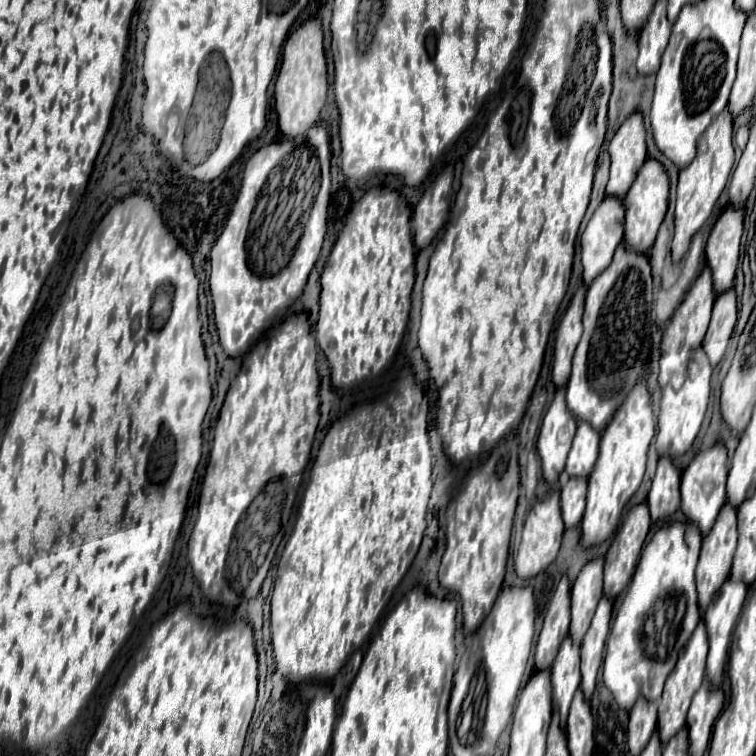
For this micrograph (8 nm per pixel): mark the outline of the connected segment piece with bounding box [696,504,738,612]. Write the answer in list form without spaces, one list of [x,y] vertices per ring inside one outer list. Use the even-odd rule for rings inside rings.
[[[726,504],[720,510],[720,516],[702,540],[702,552],[696,568],[696,584],[698,584],[698,606],[704,612],[708,602],[712,602],[714,594],[728,580],[732,558],[736,552],[738,530],[736,530],[736,508]],[[732,510],[734,510],[734,526],[732,526]]]

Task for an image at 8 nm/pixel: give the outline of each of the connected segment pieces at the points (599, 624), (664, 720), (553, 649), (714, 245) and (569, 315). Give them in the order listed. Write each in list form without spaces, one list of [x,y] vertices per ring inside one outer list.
[[[602,598],[596,614],[592,618],[592,624],[584,636],[580,654],[582,654],[582,692],[584,698],[592,698],[596,690],[596,680],[598,680],[598,670],[604,660],[604,648],[606,648],[606,638],[610,632],[610,614],[612,614],[612,602],[608,598]]]
[[[700,622],[696,626],[692,638],[684,646],[684,650],[682,650],[682,654],[678,658],[678,664],[672,670],[672,674],[668,676],[666,686],[664,686],[664,694],[662,694],[662,702],[660,702],[660,712],[658,712],[658,732],[660,732],[662,744],[666,744],[672,736],[676,736],[686,726],[688,706],[692,702],[692,696],[696,694],[696,690],[702,686],[702,680],[704,680],[706,656],[708,656],[708,638],[706,638],[704,622]]]
[[[562,576],[544,616],[544,626],[536,646],[536,670],[550,670],[560,642],[568,636],[570,624],[570,582]]]
[[[728,206],[718,218],[710,232],[706,258],[712,270],[712,282],[716,296],[734,286],[734,276],[740,260],[740,238],[742,238],[742,210]]]
[[[586,286],[578,288],[558,330],[556,330],[556,344],[554,344],[554,368],[552,380],[558,388],[568,384],[568,374],[572,370],[572,354],[582,336],[582,310],[584,310]]]

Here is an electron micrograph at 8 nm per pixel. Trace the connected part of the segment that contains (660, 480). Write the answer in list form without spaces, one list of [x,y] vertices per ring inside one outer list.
[[[662,456],[660,458],[658,470],[656,470],[656,476],[652,480],[652,488],[650,488],[650,494],[648,494],[648,500],[646,502],[648,502],[650,516],[652,516],[654,522],[672,516],[680,508],[680,472],[674,468],[670,456]]]

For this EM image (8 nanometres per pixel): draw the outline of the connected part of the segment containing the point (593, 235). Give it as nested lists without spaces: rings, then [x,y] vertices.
[[[606,196],[582,234],[582,266],[586,286],[590,286],[594,278],[610,266],[614,250],[618,248],[622,238],[624,238],[622,200]]]

